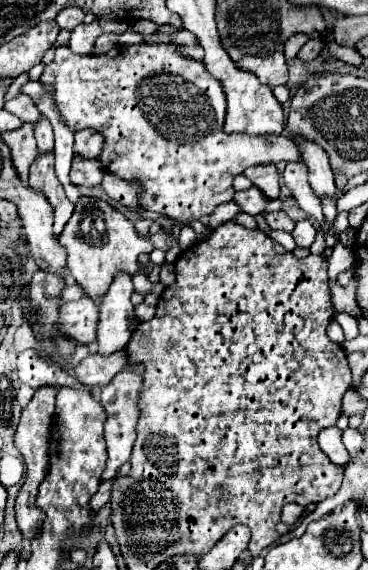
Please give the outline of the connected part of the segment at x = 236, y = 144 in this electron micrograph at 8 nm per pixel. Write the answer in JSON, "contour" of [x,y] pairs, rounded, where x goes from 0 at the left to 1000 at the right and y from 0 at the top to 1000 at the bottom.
{"contour":[[[315,75],[283,96],[207,96],[185,82],[163,82],[152,89],[147,107],[136,114],[125,114],[109,142],[147,153],[147,174],[152,174],[168,202],[174,202],[179,219],[196,230],[245,223],[245,226],[261,226],[266,233],[283,237],[288,251],[283,251],[283,265],[272,268],[272,286],[283,289],[283,296],[293,296],[293,300],[304,300],[304,304],[315,304],[315,307],[326,307],[337,314],[380,314],[386,325],[391,325],[391,342],[380,342],[380,360],[397,363],[397,367],[408,367],[408,370],[424,370],[435,377],[451,377],[462,388],[533,388],[533,384],[549,384],[549,381],[571,377],[592,360],[620,356],[636,346],[630,342],[636,339],[630,314],[641,307],[652,307],[679,289],[755,286],[755,282],[815,282],[821,279],[804,251],[793,251],[793,244],[783,244],[777,237],[712,237],[712,240],[614,237],[603,230],[609,202],[614,202],[614,167],[603,160],[598,142],[576,139],[576,132],[565,132],[560,118],[543,107],[527,107],[516,100],[500,100],[489,93],[489,79],[478,79],[478,75],[375,75],[375,79],[353,79],[353,82]]]}

